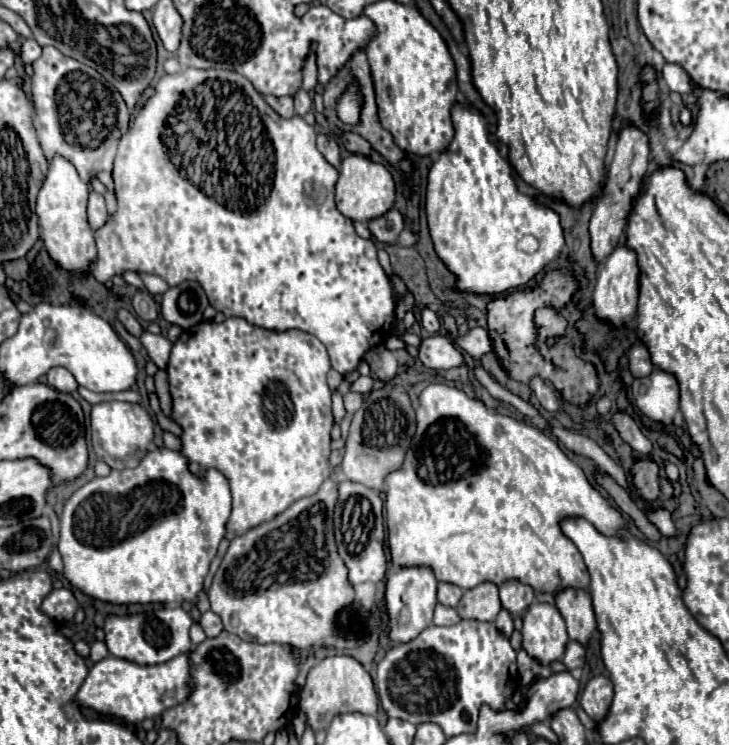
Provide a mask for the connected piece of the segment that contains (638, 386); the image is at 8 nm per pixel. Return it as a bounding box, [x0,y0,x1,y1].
[632,368,680,424]

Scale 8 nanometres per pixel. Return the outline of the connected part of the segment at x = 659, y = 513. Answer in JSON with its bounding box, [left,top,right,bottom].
[648,508,678,538]

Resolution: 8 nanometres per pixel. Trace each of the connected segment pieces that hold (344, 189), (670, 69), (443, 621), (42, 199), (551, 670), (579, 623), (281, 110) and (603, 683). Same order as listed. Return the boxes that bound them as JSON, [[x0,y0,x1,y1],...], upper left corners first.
[[336,154,394,222],[662,64,694,92],[434,604,460,626],[36,156,96,272],[518,648,564,686],[556,588,596,644],[266,96,294,118],[580,676,612,720]]

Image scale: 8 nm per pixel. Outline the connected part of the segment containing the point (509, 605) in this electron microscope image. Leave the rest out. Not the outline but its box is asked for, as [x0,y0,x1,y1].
[500,580,534,616]

